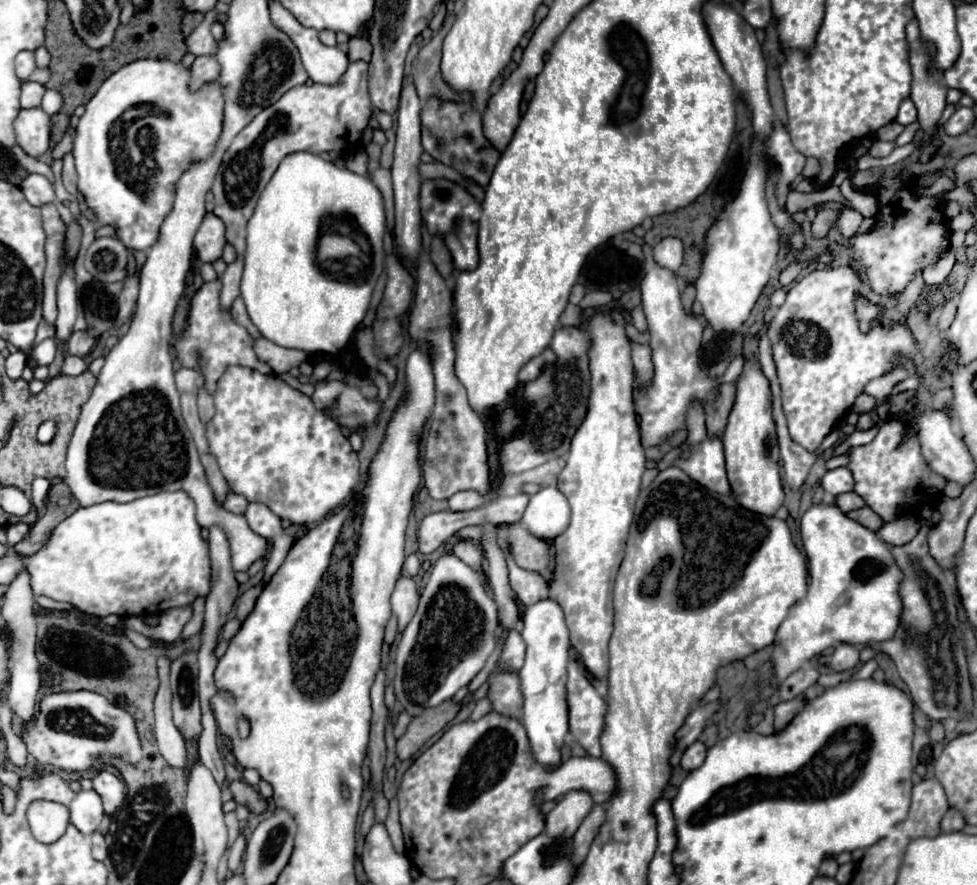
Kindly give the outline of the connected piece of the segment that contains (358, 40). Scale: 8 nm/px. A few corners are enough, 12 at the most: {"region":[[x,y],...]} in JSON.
{"region":[[361,36],[349,38],[349,60],[369,62],[371,48]]}

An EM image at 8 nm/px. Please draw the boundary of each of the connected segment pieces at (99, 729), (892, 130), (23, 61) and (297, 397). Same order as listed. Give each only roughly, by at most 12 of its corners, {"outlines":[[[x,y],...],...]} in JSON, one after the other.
{"outlines":[[[97,692],[45,694],[23,734],[39,766],[141,758],[135,720]],[[896,121],[876,132],[879,141],[895,141],[905,127]],[[29,50],[19,52],[15,70],[21,80],[35,70],[35,56]],[[229,366],[205,424],[231,492],[305,526],[359,482],[341,426]]]}

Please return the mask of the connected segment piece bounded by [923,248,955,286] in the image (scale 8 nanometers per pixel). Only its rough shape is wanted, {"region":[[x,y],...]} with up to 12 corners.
{"region":[[949,250],[923,270],[925,284],[941,286],[955,264]]}

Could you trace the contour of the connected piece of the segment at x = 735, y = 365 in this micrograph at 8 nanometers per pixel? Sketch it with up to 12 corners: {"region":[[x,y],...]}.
{"region":[[743,355],[737,357],[726,373],[717,377],[719,383],[735,382],[743,370]]}

